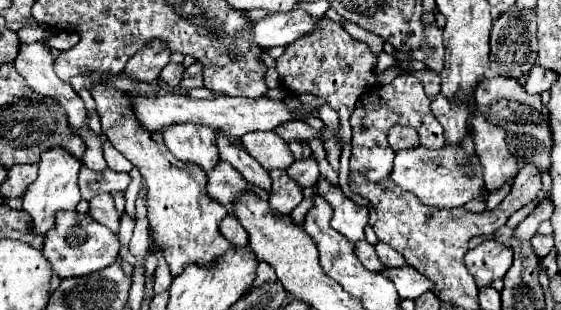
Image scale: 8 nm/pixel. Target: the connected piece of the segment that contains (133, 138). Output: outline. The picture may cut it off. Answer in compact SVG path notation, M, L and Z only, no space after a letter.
M96 82L90 90L96 100L96 112L102 122L102 130L112 142L112 146L122 152L144 176L148 186L148 220L150 220L150 238L156 240L166 256L170 274L178 276L188 264L198 264L210 268L220 256L224 256L234 246L222 236L218 224L228 214L224 206L214 202L206 192L206 172L196 168L196 164L184 164L176 160L164 146L160 132L144 132L136 124L132 110L124 104L126 92L120 92L112 86Z

